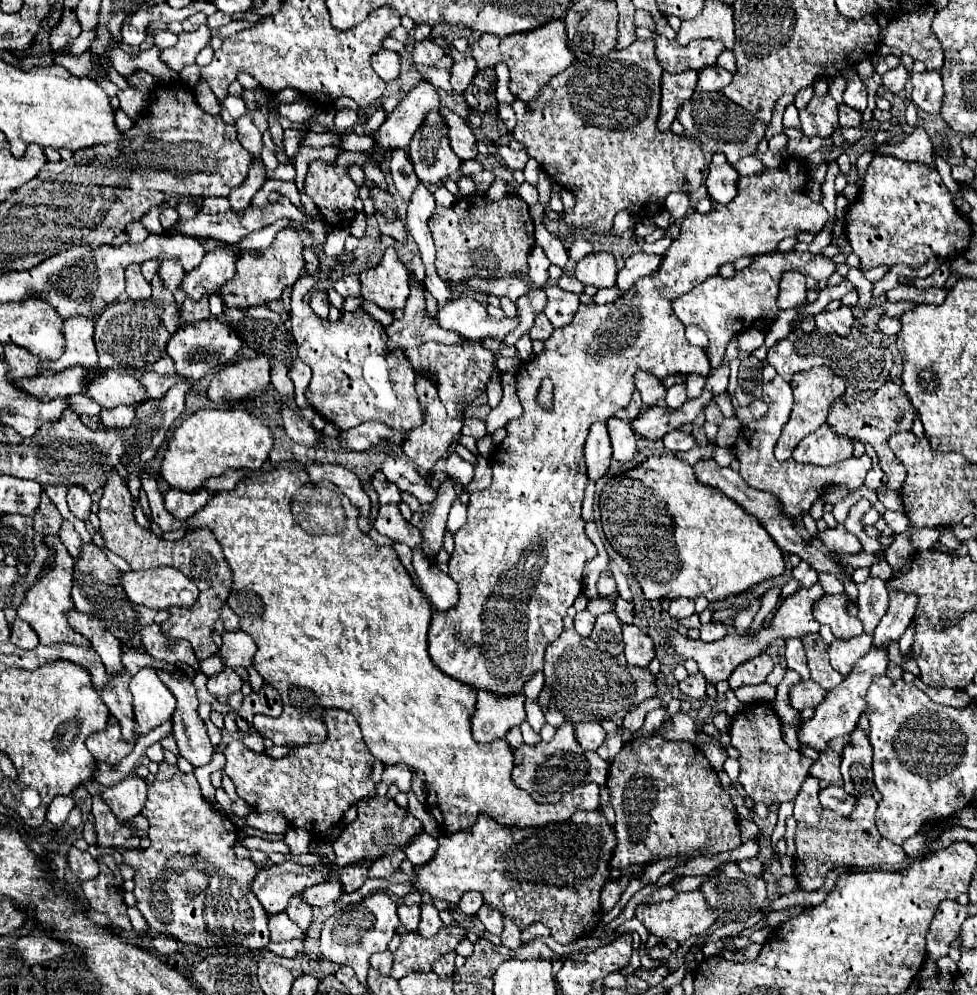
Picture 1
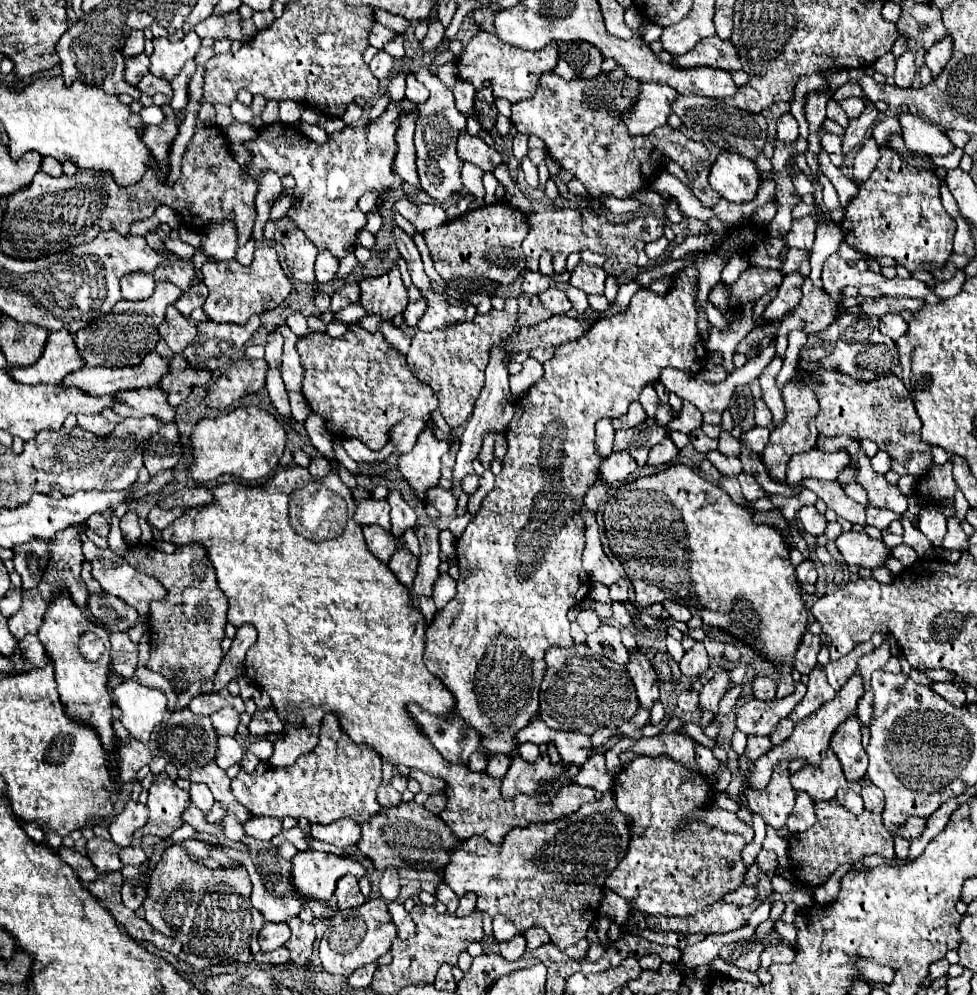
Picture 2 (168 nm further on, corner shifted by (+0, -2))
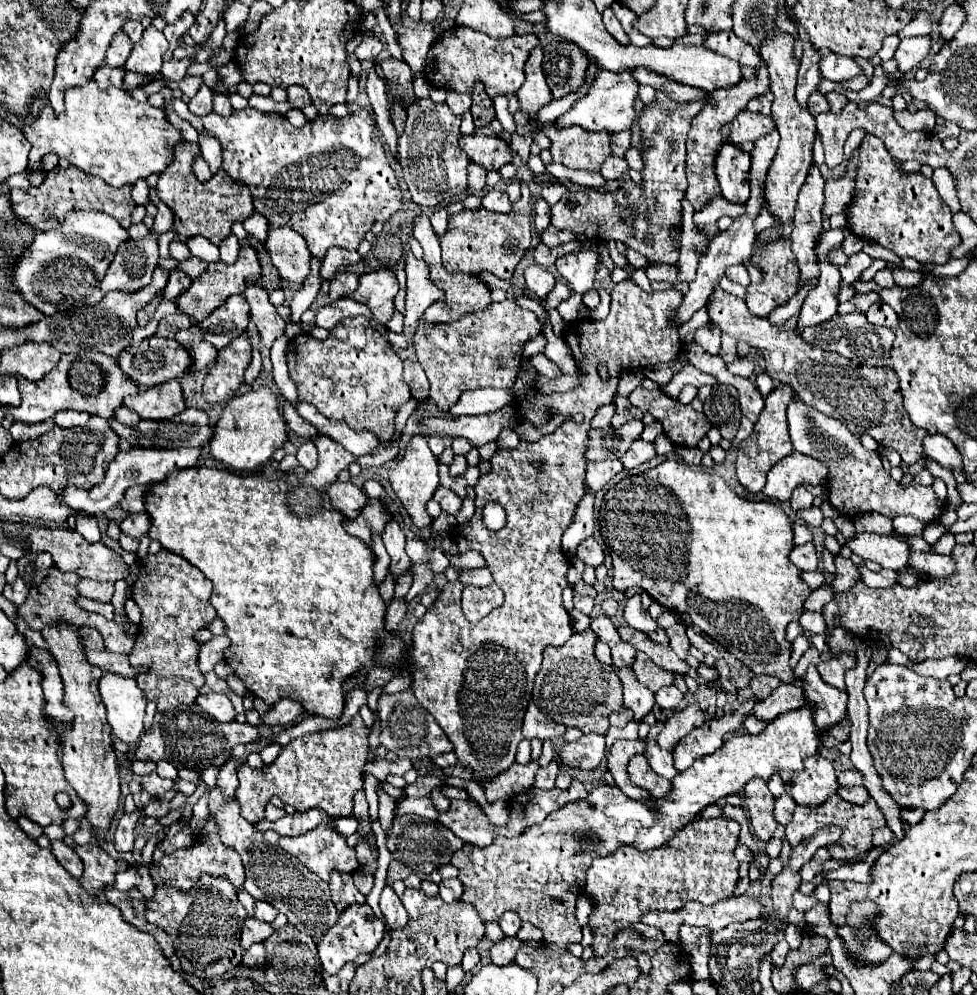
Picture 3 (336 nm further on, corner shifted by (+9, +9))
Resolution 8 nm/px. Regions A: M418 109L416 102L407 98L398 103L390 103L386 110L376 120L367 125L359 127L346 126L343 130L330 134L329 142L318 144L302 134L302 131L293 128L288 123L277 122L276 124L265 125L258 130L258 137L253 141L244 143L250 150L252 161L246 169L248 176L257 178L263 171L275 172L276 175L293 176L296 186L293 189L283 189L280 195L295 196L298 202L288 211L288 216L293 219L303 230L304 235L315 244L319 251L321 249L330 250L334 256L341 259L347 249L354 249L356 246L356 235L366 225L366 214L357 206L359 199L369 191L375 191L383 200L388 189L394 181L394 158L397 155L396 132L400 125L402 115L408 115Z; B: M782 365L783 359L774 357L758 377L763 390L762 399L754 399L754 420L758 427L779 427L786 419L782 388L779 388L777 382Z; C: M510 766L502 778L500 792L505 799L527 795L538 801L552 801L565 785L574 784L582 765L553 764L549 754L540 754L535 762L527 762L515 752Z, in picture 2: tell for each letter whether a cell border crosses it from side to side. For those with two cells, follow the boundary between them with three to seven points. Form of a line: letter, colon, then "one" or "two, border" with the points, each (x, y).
A: one
B: two, border (762, 398), (771, 414), (772, 426)
C: one

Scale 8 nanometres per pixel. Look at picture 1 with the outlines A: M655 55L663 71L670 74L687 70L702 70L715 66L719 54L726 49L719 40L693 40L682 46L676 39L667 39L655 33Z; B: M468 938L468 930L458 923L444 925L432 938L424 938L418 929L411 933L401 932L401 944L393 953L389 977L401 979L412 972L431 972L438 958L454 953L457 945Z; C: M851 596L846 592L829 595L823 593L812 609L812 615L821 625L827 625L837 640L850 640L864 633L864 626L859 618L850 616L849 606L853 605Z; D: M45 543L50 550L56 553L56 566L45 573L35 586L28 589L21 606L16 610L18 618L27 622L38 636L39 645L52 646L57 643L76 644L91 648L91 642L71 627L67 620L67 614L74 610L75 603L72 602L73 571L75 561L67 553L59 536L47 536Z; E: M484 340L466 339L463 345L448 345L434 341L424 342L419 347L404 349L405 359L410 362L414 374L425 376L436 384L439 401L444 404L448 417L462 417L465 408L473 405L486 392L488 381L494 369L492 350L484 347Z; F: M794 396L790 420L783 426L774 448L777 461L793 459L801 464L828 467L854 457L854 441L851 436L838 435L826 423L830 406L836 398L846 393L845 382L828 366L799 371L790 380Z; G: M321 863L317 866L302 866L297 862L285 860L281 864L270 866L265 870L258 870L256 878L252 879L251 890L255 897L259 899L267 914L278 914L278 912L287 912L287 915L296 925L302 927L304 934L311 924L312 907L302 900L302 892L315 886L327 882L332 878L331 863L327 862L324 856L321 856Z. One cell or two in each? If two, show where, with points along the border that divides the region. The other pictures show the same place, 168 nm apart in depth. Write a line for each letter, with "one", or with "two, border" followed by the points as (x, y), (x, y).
A: one
B: one
C: one
D: one
E: one
F: two, border (825, 423), (806, 435), (796, 445), (791, 455), (792, 458)
G: two, border (301, 894), (294, 894), (288, 900), (285, 910)

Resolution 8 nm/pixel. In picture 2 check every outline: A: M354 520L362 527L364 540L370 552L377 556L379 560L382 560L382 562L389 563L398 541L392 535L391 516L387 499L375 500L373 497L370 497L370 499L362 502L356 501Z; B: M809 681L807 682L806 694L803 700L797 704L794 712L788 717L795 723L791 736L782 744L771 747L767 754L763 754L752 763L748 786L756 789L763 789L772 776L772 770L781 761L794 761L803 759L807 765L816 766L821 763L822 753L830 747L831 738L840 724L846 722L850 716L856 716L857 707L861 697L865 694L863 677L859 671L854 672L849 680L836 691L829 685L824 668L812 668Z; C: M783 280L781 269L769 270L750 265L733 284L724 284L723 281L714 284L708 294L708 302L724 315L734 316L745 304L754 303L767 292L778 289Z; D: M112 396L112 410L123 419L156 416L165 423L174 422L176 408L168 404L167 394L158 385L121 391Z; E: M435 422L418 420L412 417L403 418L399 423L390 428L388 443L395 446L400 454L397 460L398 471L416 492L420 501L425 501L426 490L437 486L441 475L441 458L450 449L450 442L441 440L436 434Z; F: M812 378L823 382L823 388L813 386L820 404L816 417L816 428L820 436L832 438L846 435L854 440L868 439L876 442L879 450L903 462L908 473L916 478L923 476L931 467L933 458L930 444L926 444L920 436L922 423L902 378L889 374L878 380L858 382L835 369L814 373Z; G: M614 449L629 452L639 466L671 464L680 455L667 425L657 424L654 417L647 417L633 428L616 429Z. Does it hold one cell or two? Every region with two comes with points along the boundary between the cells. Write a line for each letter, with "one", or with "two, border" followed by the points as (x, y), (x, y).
A: two, border (361, 526), (375, 524), (391, 533)
B: two, border (837, 691), (831, 699), (796, 722)
C: one
D: one
E: two, border (428, 421), (418, 434), (412, 447), (400, 455)
F: one
G: two, border (669, 436), (666, 435), (650, 448), (647, 456), (648, 463)

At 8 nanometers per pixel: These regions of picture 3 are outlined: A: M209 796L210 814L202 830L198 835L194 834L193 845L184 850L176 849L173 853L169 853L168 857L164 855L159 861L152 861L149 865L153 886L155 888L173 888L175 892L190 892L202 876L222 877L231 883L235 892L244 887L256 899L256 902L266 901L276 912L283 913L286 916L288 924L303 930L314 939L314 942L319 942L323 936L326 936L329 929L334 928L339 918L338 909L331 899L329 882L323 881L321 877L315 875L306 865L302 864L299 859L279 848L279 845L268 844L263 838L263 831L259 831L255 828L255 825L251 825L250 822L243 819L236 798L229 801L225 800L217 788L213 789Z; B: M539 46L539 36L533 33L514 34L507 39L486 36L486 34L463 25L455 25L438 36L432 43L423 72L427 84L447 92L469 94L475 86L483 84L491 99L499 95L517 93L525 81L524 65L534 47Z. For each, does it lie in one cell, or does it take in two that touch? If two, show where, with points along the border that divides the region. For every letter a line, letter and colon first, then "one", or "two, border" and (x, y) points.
A: two, border (210, 814), (216, 822), (221, 840), (230, 846), (241, 859), (244, 870), (243, 886)
B: one

